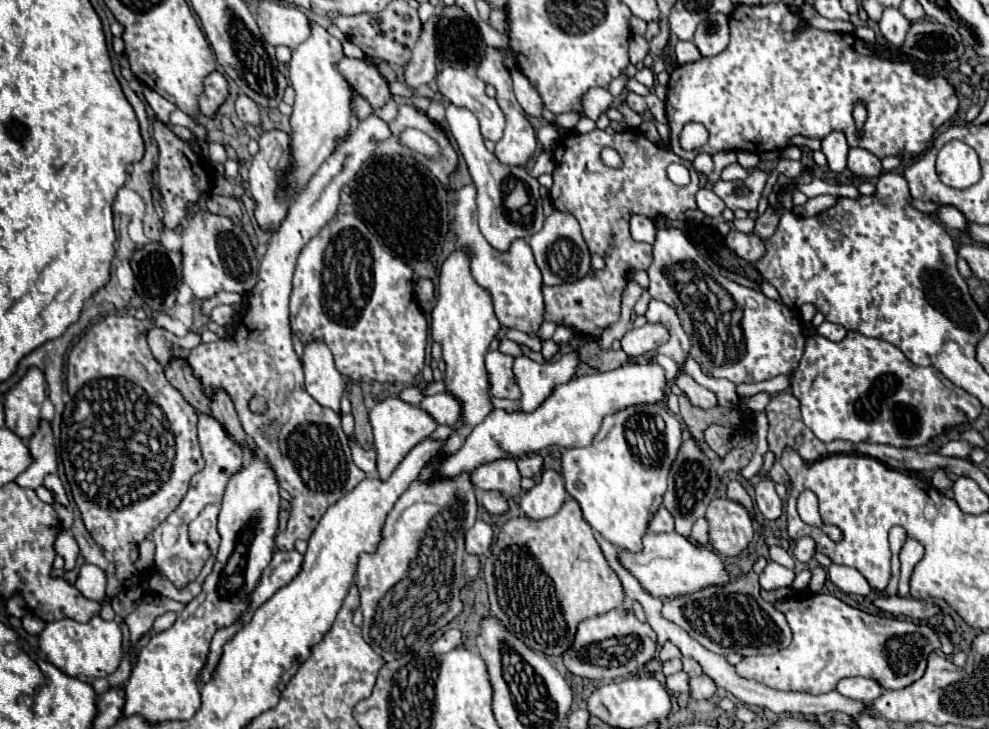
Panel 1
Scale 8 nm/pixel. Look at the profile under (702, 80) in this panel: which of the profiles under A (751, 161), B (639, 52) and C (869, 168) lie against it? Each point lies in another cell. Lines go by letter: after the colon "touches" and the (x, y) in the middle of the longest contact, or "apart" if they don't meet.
A: touches (748, 150)
B: apart
C: touches (867, 150)

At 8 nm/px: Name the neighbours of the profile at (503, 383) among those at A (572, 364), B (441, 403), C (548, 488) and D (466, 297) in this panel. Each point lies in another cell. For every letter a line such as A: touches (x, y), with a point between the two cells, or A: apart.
A: touches (516, 380)
B: apart
C: apart
D: touches (487, 372)

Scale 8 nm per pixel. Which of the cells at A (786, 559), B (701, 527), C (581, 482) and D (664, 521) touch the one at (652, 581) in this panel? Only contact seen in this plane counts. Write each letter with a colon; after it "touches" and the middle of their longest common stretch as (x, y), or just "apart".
A: apart
B: touches (697, 542)
C: touches (642, 546)
D: touches (661, 532)

